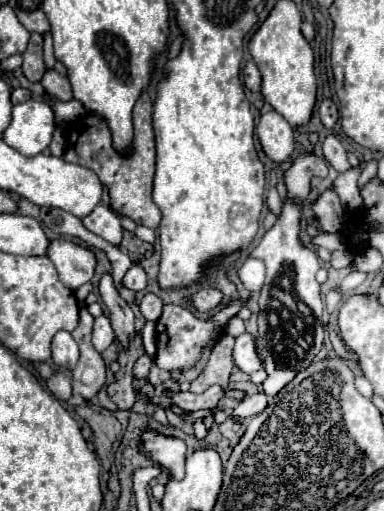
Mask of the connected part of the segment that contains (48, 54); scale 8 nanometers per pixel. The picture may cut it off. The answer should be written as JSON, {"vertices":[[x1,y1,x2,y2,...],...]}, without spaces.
{"vertices":[[51,33,43,34,43,57,47,69,53,69,56,63,56,58,53,50,53,39]]}

